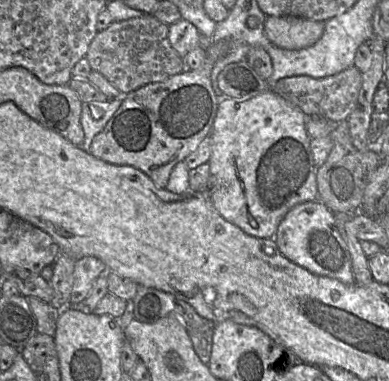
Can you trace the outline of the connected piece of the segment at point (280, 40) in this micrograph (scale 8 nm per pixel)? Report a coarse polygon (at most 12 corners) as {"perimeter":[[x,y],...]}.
{"perimeter":[[267,16],[275,46],[299,50],[323,35],[325,21]]}

